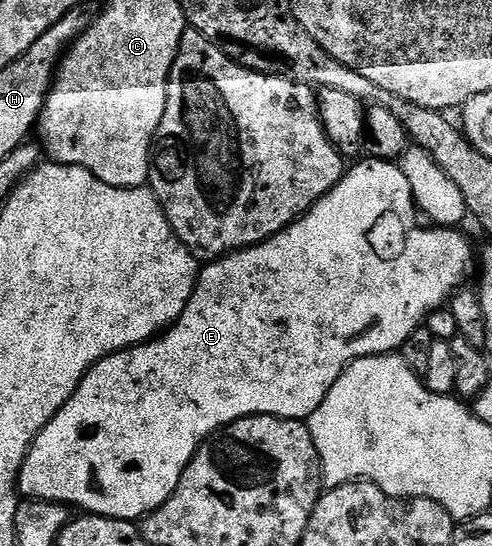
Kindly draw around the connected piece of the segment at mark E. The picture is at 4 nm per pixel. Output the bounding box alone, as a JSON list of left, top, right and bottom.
[17,158,475,521]

